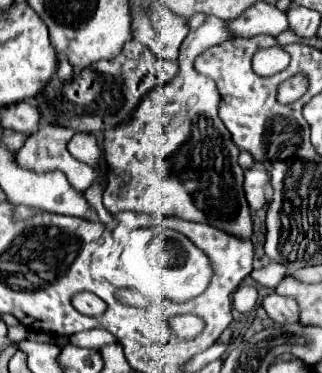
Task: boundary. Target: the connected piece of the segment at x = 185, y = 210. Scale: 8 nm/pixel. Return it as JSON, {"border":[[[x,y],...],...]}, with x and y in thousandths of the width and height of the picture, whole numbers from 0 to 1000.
{"border":[[[646,46],[627,72],[590,83],[559,121],[553,142],[553,196],[528,223],[509,223],[472,249],[460,249],[422,308],[398,324],[398,340],[360,340],[323,362],[323,421],[335,432],[335,501],[323,512],[323,555],[342,571],[416,566],[453,576],[516,576],[553,582],[571,592],[646,598],[671,614],[689,614],[727,635],[776,641],[783,635],[783,571],[758,528],[752,485],[758,458],[739,442],[745,399],[720,383],[708,346],[677,314],[677,244],[658,212],[615,201],[602,190],[602,158],[646,126],[708,110],[720,94],[696,78],[696,56]]]}

